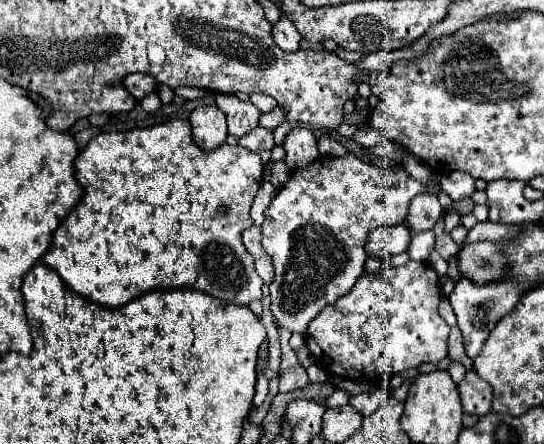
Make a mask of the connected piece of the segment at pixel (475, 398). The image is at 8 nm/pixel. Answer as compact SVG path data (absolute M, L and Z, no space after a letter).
M469 370L457 388L459 388L463 412L477 416L491 412L491 400L493 400L491 386L475 370Z

